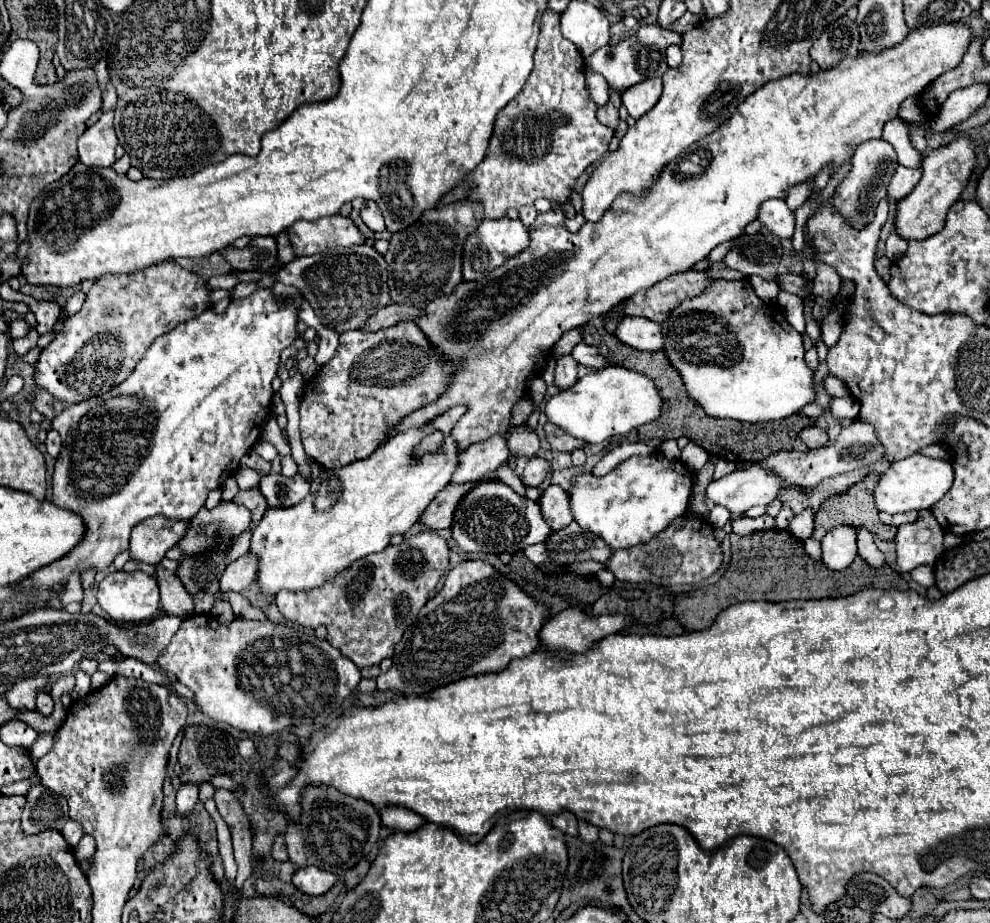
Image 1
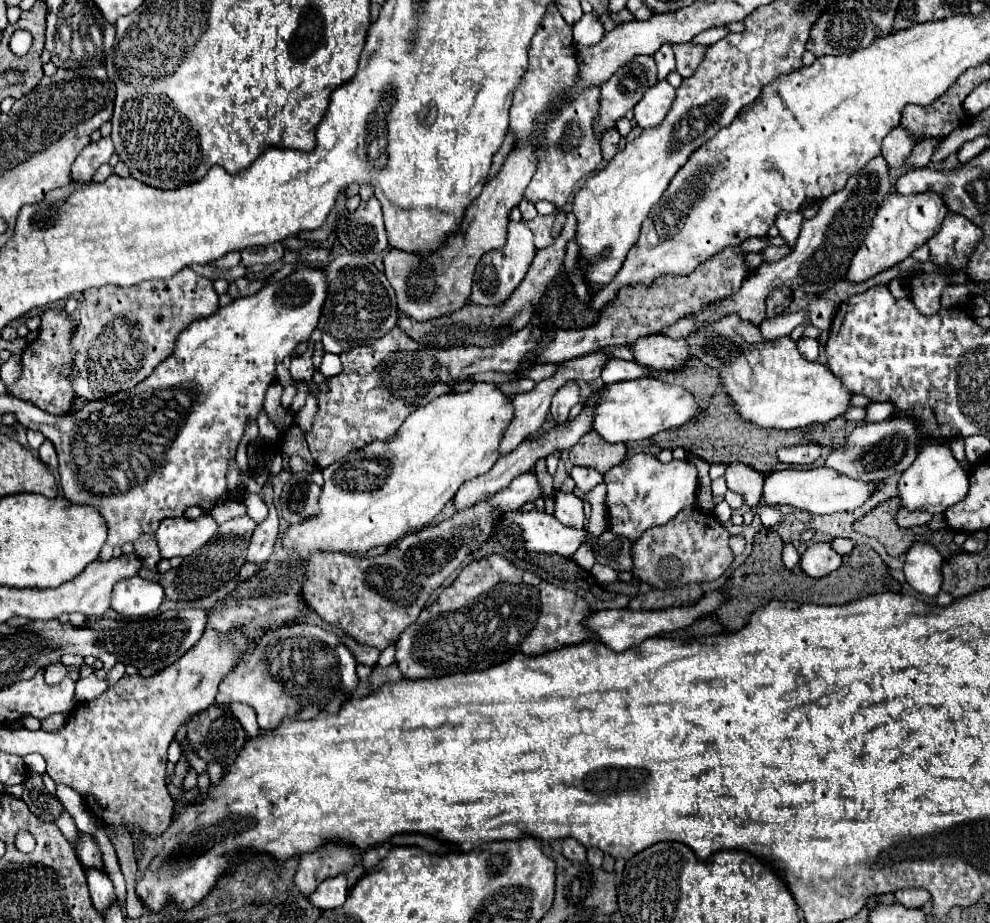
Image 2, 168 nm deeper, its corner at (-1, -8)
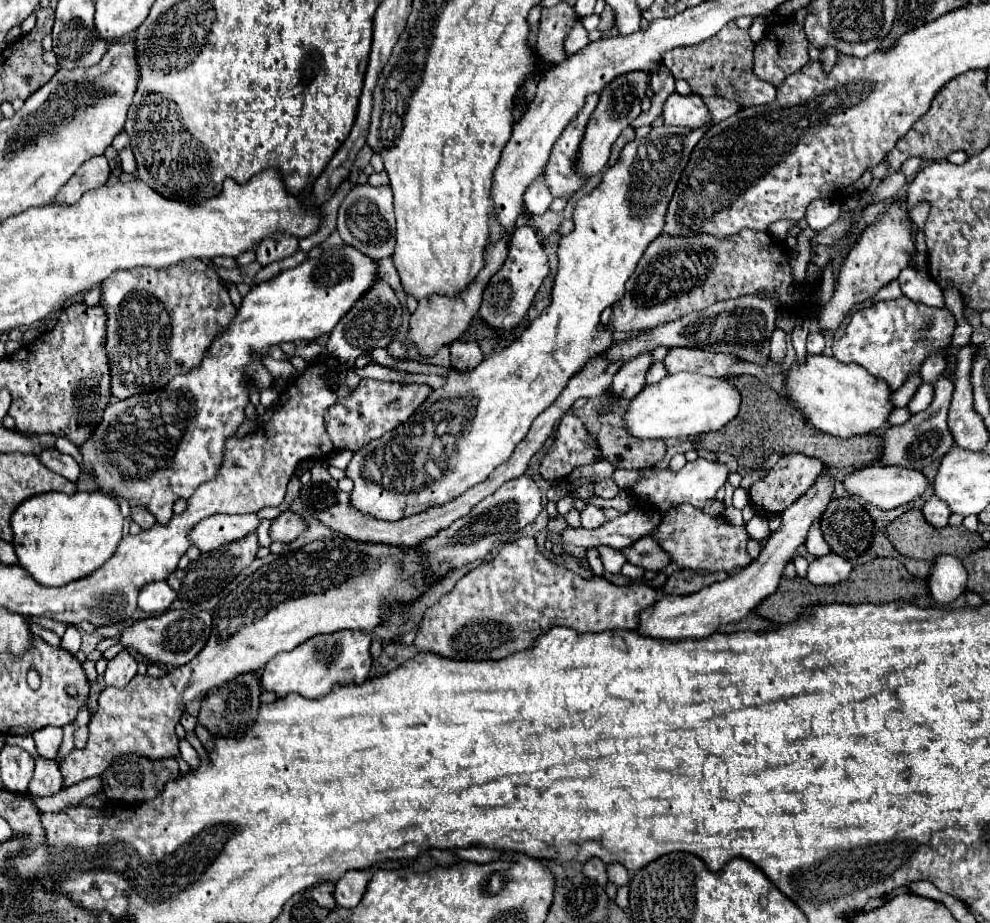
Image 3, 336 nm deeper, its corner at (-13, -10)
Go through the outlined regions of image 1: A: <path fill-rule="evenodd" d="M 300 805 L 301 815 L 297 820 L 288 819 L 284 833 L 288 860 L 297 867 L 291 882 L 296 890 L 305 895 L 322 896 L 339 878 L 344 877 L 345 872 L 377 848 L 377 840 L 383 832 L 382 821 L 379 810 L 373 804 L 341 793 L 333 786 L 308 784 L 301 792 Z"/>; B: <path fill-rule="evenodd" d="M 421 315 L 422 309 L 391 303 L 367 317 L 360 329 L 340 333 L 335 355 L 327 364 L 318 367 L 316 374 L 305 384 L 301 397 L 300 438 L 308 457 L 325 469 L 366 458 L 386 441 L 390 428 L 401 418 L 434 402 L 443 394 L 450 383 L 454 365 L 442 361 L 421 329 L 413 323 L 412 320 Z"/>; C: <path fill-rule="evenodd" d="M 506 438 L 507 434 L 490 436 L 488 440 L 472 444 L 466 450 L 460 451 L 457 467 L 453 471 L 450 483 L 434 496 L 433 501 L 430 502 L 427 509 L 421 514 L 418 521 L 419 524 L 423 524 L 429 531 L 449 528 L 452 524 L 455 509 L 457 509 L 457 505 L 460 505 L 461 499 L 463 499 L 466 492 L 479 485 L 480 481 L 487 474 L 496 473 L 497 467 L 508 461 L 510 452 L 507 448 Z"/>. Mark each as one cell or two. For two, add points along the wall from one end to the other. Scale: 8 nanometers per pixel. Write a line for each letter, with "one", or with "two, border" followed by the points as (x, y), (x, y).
A: two, border (297, 868), (315, 865), (339, 877)
B: two, border (411, 321), (398, 321), (393, 325), (383, 326), (375, 331), (360, 329)
C: two, border (479, 481), (460, 484), (450, 483)

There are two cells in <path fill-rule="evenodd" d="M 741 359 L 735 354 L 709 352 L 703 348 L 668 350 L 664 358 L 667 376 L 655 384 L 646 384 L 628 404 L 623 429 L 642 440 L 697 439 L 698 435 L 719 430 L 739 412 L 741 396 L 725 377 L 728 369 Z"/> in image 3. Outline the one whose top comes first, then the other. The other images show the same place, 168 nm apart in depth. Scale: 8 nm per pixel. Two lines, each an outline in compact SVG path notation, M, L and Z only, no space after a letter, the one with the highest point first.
M679 348L668 350L664 358L667 375L690 372L714 378L726 377L728 369L741 359L735 354L709 352L703 348Z
M682 372L667 375L655 384L646 384L628 404L623 429L642 440L697 439L698 435L719 430L739 412L741 396L725 377L714 378Z

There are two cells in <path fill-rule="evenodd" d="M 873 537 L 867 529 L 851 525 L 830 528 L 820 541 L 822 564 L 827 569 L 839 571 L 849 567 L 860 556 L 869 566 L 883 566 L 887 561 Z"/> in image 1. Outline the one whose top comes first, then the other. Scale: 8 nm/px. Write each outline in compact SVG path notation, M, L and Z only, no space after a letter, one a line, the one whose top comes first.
M838 525L830 528L820 541L822 564L830 570L843 570L849 567L858 556L858 534L856 527Z
M856 527L856 530L858 534L858 556L873 567L881 567L887 563L884 554L879 551L874 542L874 536L865 528Z

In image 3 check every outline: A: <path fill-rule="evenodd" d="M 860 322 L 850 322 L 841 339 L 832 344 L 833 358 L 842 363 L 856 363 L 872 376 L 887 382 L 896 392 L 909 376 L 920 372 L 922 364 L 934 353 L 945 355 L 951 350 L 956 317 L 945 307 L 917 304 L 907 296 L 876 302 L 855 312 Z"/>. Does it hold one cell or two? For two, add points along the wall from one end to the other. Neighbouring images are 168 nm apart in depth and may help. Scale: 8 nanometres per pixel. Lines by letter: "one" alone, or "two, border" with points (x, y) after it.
A: one

